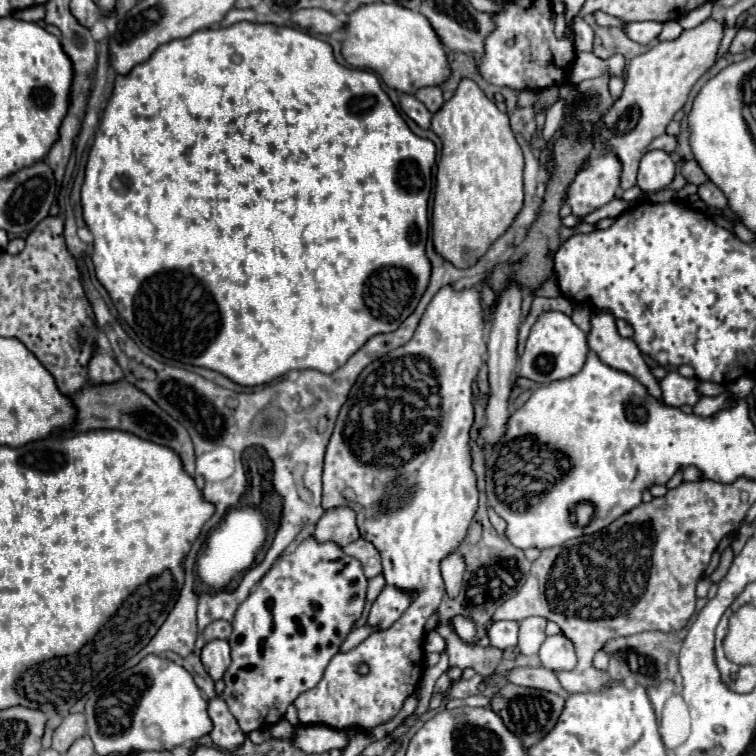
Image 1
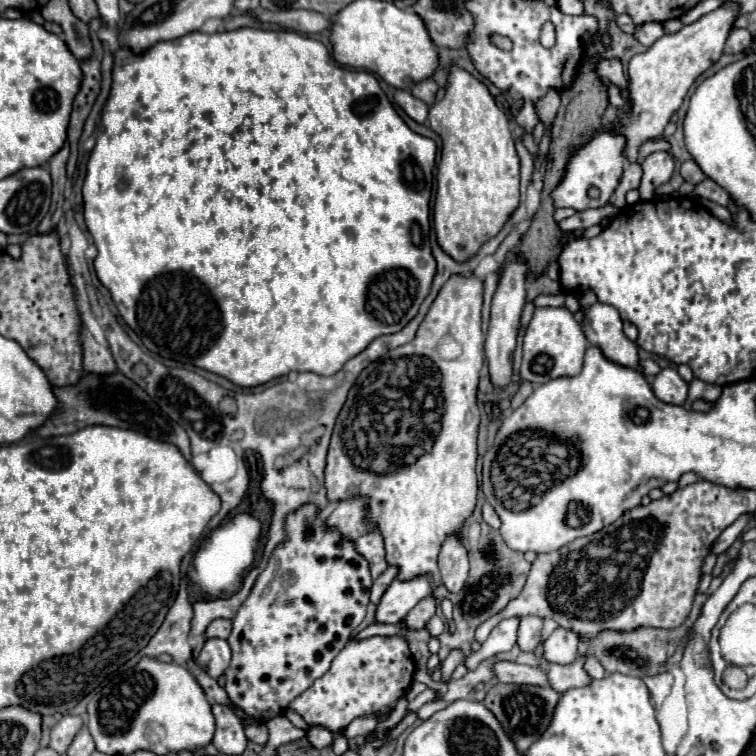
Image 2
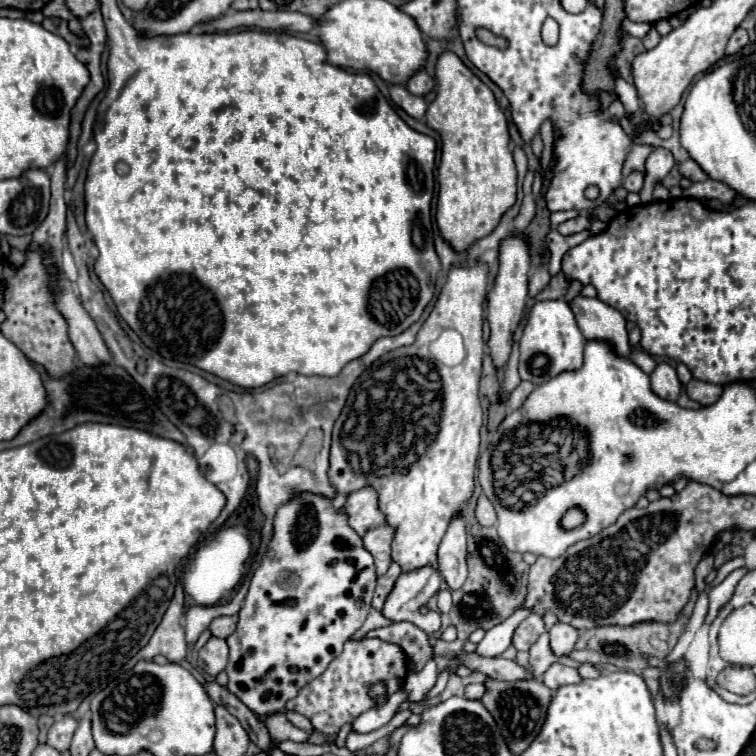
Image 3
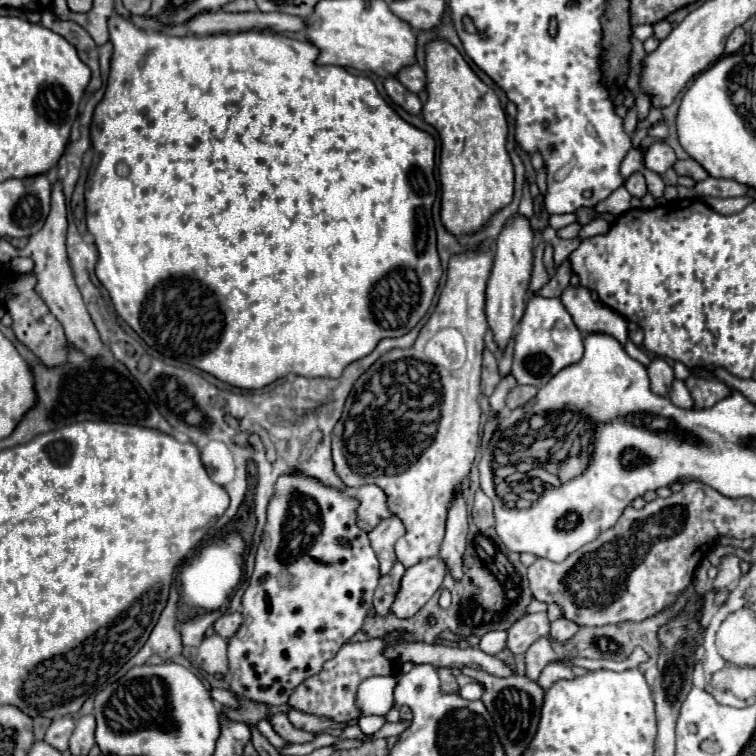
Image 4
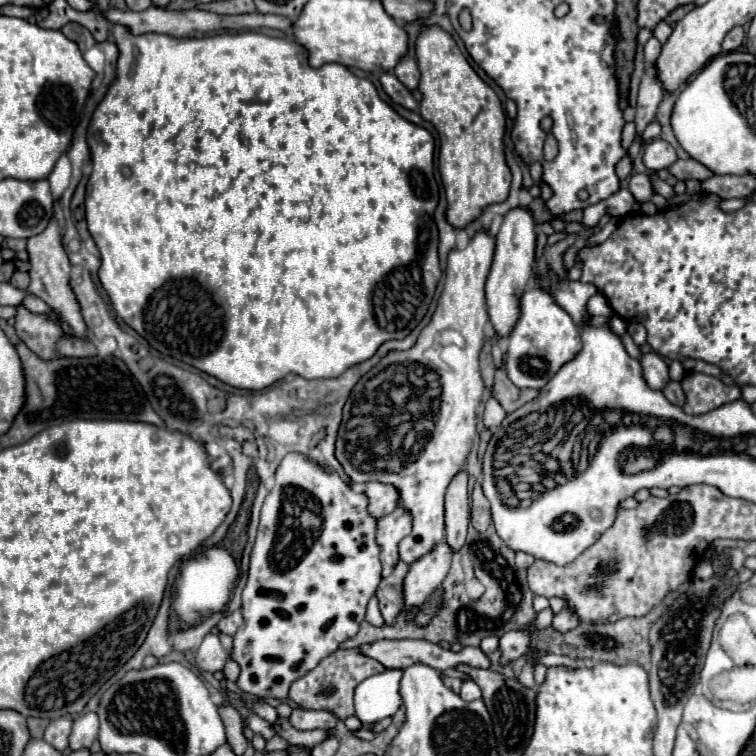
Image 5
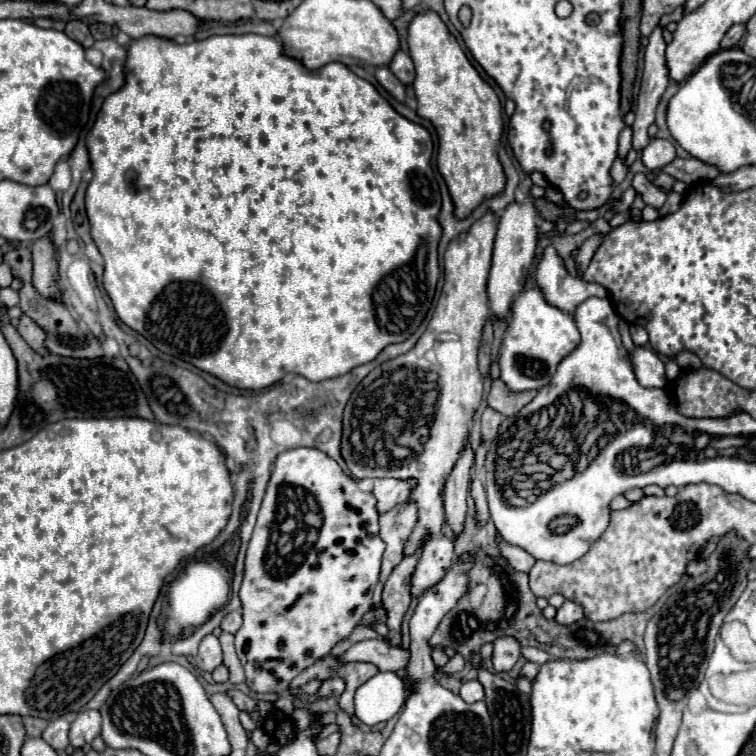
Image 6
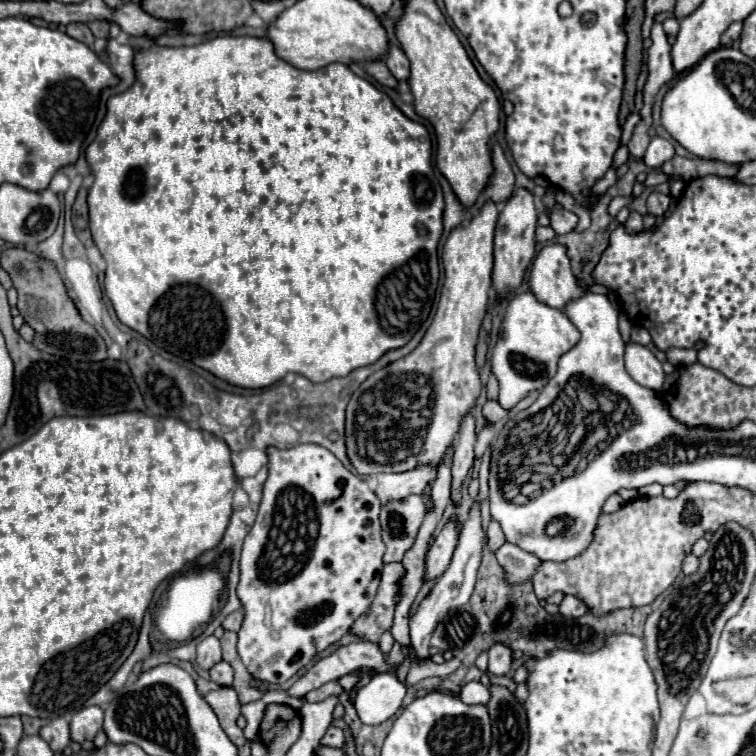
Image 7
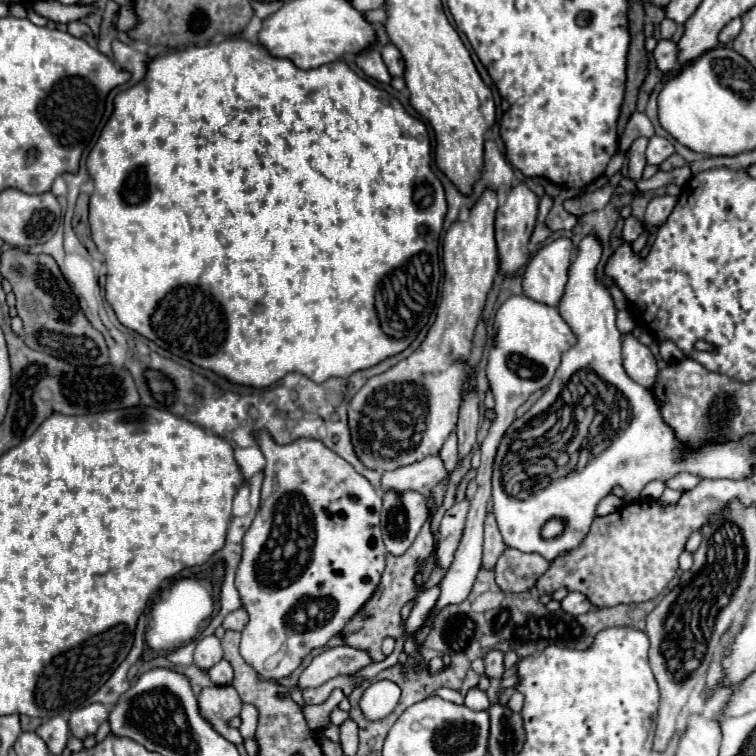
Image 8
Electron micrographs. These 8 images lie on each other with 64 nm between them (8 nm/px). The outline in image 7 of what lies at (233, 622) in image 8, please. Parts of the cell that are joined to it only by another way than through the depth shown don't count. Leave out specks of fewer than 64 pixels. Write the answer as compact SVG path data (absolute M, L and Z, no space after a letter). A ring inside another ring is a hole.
M236 610L232 614L228 614L222 622L222 628L224 630L232 630L232 632L238 632L240 630L240 624L242 624L242 618L244 618L244 612L242 610Z

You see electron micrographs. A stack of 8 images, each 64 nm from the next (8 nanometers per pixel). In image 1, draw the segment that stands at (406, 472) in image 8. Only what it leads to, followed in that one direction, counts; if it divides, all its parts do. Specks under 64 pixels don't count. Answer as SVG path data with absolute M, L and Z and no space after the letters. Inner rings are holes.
M336 508L328 510L316 524L316 530L312 534L318 542L334 542L340 548L348 546L352 540L358 540L358 528L354 522L354 512L348 508Z

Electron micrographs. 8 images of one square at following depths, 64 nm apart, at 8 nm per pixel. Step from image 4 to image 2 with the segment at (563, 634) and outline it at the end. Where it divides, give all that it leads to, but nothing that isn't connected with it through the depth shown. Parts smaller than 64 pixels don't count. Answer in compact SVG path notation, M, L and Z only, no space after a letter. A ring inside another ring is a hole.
M558 628L542 644L542 658L548 664L572 664L578 656L578 638L574 632Z

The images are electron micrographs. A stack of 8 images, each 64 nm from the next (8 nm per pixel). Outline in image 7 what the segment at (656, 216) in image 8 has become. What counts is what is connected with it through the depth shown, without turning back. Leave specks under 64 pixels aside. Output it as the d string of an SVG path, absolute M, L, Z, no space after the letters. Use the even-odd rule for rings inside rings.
M652 190L650 196L648 196L648 212L654 214L654 216L660 216L668 210L668 204L670 204L670 196L658 192L658 190Z

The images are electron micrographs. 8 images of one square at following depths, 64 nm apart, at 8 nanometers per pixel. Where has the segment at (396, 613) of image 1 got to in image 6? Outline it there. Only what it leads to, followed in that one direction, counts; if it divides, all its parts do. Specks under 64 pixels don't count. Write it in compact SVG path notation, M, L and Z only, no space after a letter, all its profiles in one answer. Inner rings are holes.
M438 536L432 538L416 564L416 570L410 578L410 594L412 598L420 598L426 590L430 590L434 584L438 584L446 572L452 568L454 560L454 542L450 538Z

